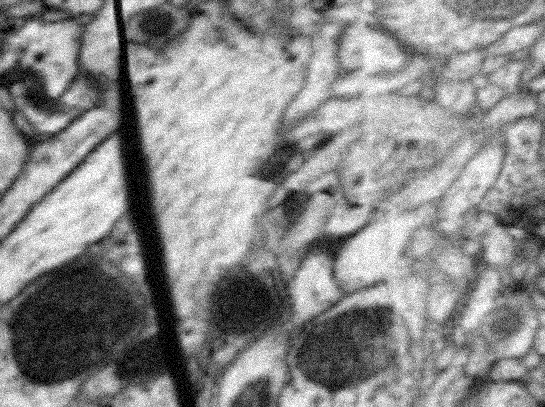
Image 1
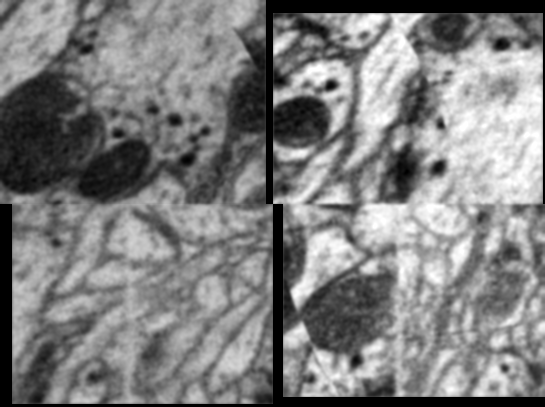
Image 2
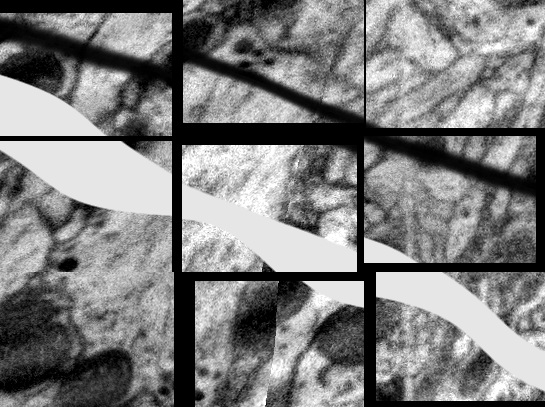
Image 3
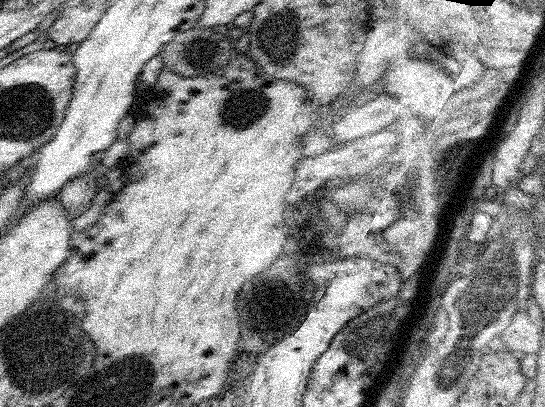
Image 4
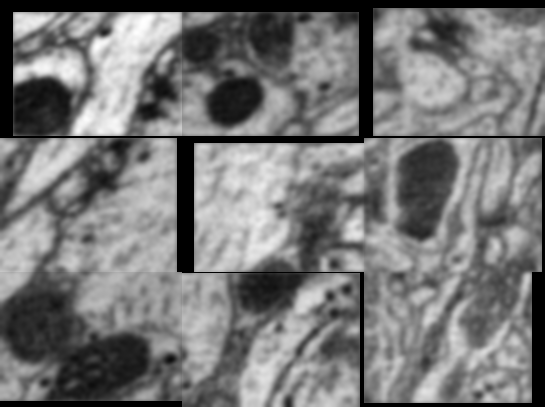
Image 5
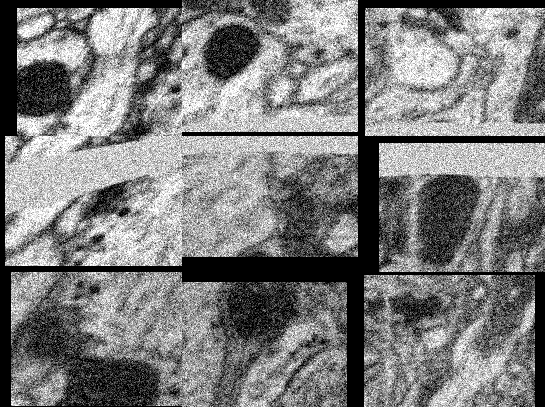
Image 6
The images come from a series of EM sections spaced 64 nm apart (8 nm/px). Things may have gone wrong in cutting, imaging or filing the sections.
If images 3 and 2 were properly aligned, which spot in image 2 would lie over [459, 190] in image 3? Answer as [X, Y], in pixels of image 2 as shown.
[454, 221]

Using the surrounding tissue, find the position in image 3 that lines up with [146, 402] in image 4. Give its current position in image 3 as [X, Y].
[123, 403]

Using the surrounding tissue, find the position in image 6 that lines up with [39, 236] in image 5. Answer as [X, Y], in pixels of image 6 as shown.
[51, 251]

